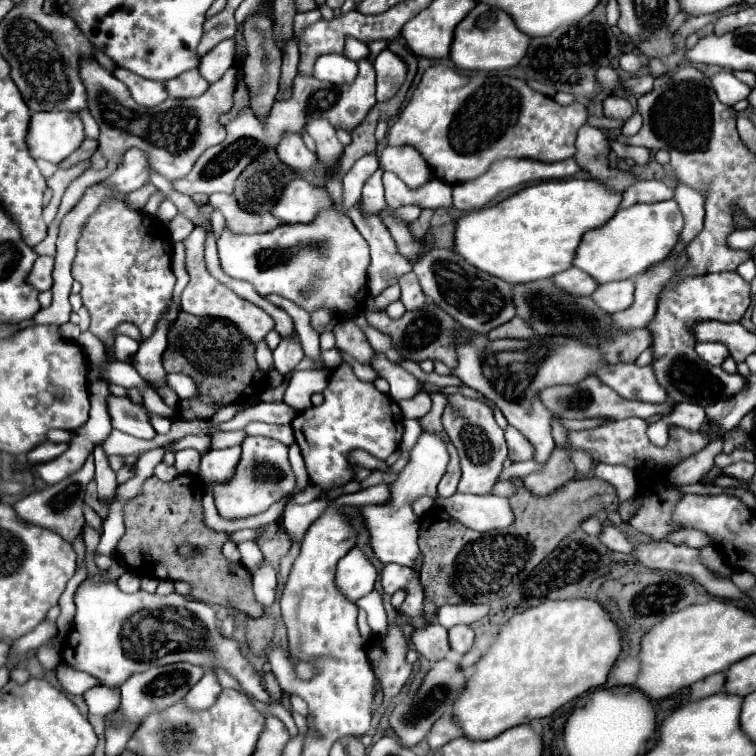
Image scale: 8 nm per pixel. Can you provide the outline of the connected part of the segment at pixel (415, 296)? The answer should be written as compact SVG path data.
M414 272L404 274L398 284L400 284L400 288L402 288L400 300L402 300L402 304L406 306L406 310L418 310L418 308L422 308L422 306L426 304L426 296L422 294L422 288L420 288L420 284L418 284Z

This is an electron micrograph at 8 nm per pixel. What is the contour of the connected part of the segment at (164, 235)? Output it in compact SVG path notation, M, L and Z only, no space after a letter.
M106 198L96 212L88 218L88 224L84 224L84 232L78 240L76 258L72 262L72 276L82 284L82 304L90 312L90 332L98 336L106 348L112 346L112 330L120 322L132 322L140 328L142 340L146 336L152 336L162 316L168 312L172 302L172 290L176 284L176 278L172 274L172 240L166 224L160 218L148 216L146 212L138 212L126 206L126 202L116 198Z

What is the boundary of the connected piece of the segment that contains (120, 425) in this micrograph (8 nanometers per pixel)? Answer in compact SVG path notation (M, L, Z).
M110 396L108 398L108 412L112 416L112 426L120 432L126 432L136 438L152 440L156 436L156 430L152 428L150 414L144 406L132 404L126 396Z

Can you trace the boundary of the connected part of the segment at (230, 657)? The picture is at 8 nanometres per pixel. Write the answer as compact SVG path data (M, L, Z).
M112 582L80 584L74 602L74 630L62 646L62 660L100 678L106 686L120 686L130 674L144 672L154 666L192 662L202 668L222 668L238 680L240 688L248 696L256 700L268 698L260 672L240 652L240 642L220 632L216 612L206 602L178 592L166 596L144 590L126 594Z

